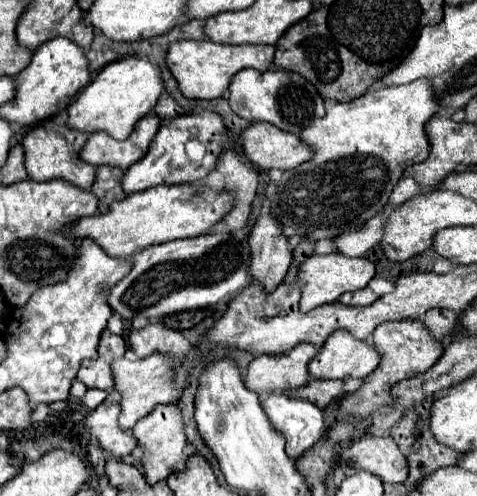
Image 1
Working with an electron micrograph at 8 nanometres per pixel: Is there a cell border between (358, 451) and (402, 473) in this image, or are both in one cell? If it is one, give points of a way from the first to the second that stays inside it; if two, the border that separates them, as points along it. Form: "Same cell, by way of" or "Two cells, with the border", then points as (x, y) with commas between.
Same cell, by way of (384, 459), (398, 475)

